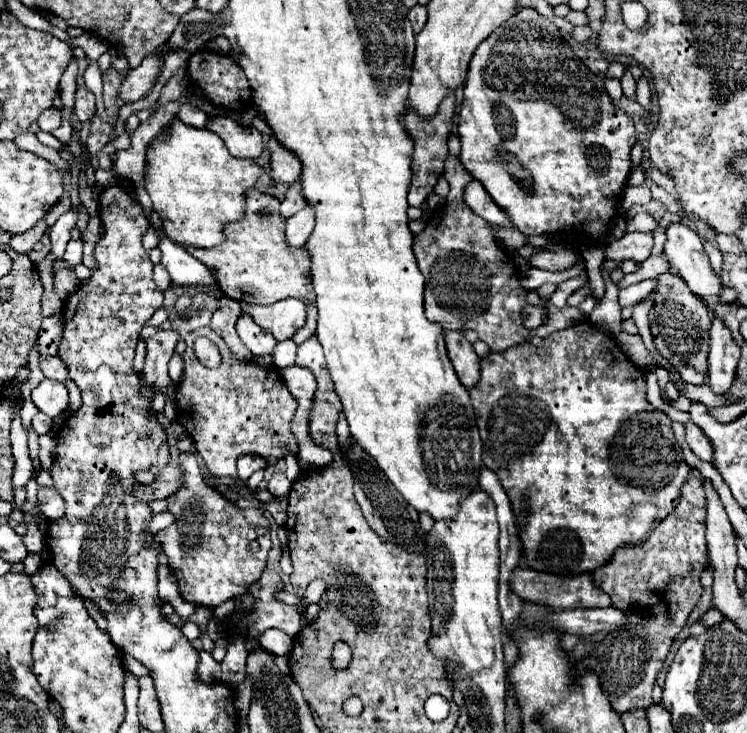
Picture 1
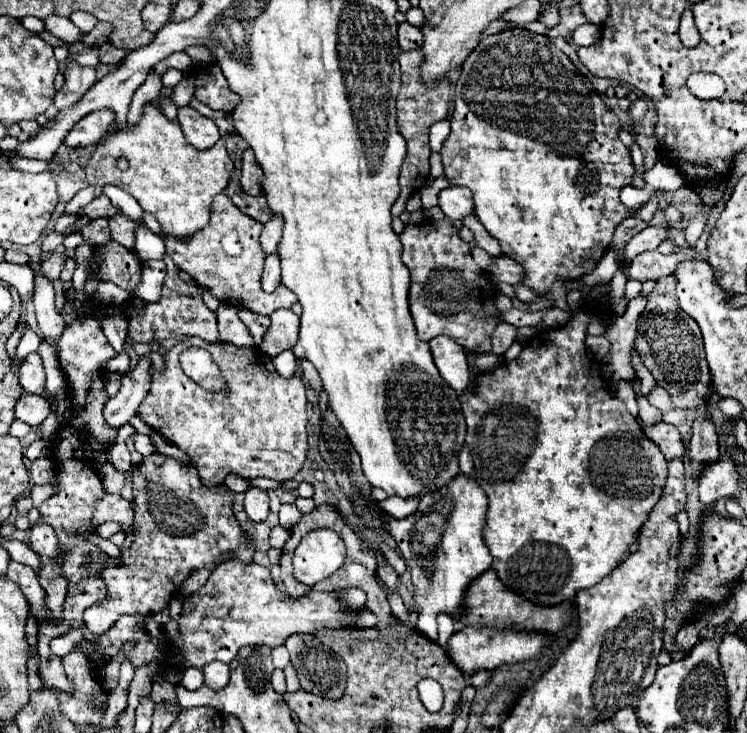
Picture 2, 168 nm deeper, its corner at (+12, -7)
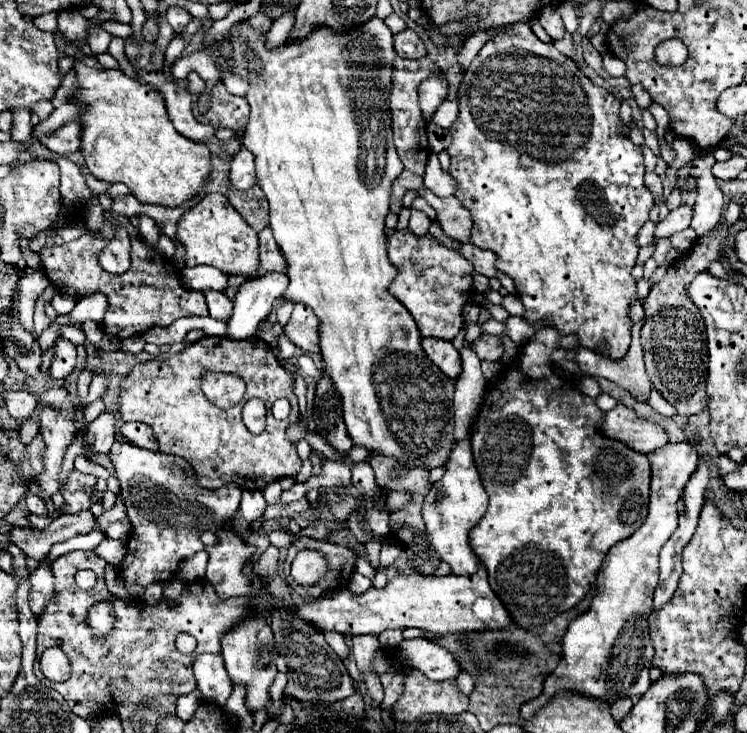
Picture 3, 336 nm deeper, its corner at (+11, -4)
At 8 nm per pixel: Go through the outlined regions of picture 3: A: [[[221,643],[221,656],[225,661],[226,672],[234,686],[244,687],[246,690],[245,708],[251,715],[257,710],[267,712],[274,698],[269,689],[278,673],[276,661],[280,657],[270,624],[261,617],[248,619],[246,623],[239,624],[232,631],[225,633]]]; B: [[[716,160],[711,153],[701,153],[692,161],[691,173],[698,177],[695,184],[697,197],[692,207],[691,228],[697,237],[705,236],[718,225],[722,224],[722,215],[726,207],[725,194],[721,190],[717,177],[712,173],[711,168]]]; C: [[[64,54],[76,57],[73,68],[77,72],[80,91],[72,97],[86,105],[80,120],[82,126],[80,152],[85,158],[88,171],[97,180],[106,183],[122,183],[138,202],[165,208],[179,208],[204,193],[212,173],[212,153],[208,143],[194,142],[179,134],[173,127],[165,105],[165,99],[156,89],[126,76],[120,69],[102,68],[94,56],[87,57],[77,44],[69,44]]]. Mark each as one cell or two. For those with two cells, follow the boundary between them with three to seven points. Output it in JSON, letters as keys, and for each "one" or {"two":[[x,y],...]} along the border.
{"A":"one","B":"one","C":"one"}

